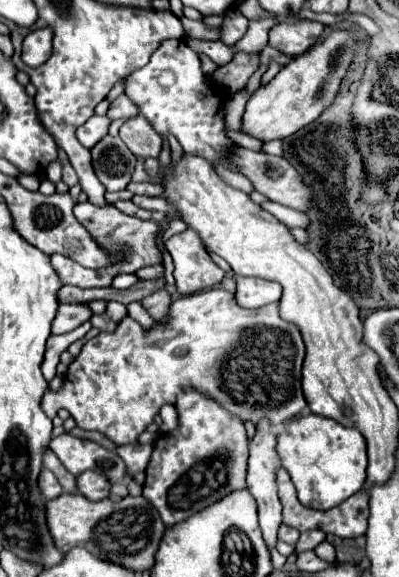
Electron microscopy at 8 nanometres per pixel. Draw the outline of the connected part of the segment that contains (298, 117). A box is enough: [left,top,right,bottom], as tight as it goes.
[242,29,356,143]

